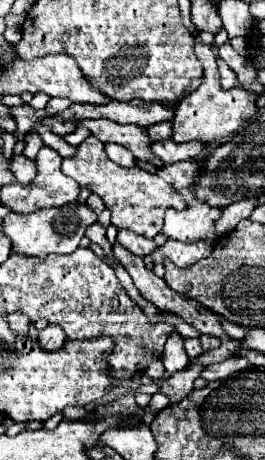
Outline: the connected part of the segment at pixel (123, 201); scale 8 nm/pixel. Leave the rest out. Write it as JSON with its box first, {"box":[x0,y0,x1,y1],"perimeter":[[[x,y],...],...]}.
{"box":[62,136,186,238],"perimeter":[[[88,136],[82,144],[76,146],[76,154],[62,160],[62,172],[72,176],[80,186],[88,186],[94,194],[98,194],[104,206],[112,212],[112,224],[120,230],[132,230],[144,238],[154,238],[164,222],[166,208],[186,210],[186,202],[178,190],[174,190],[166,180],[156,174],[150,174],[138,166],[122,168],[112,162],[104,150],[104,144]]]}

